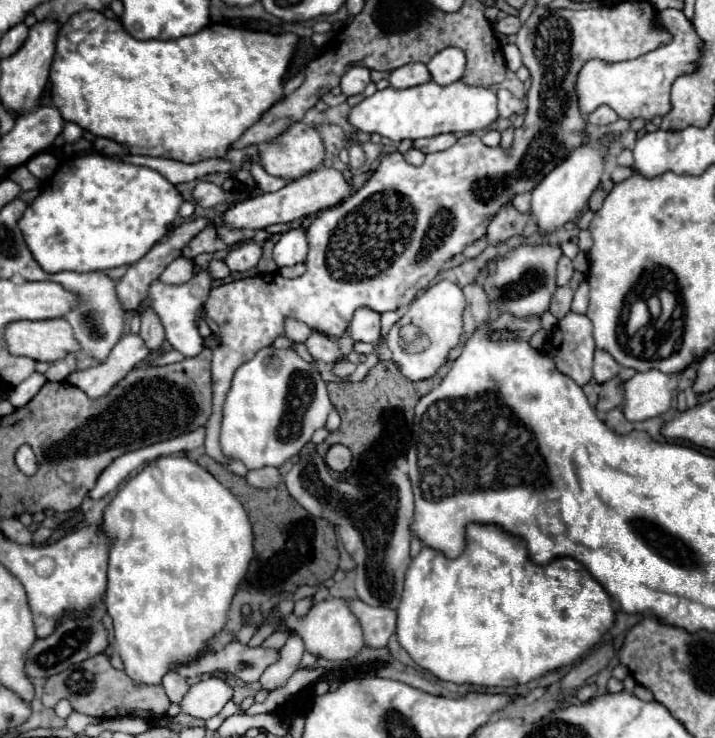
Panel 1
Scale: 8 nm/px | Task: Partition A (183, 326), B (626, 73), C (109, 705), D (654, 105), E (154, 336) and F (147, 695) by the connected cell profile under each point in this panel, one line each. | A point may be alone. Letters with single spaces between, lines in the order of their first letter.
A
B D
C F
E

